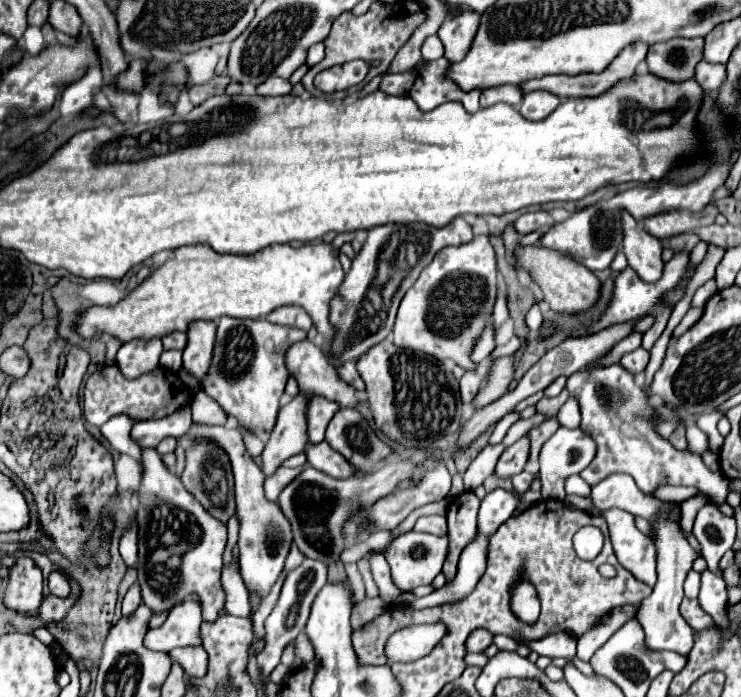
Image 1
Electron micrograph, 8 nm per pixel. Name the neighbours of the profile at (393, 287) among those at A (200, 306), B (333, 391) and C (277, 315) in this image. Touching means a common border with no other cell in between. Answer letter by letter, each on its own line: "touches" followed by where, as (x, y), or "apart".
A: touches (328, 315)
B: touches (331, 363)
C: apart

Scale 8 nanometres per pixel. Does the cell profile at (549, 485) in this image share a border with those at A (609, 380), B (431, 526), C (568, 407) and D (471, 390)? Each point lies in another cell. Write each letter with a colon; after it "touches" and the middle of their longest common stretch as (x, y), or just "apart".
A: touches (596, 447)
B: apart
C: touches (569, 426)
D: apart

